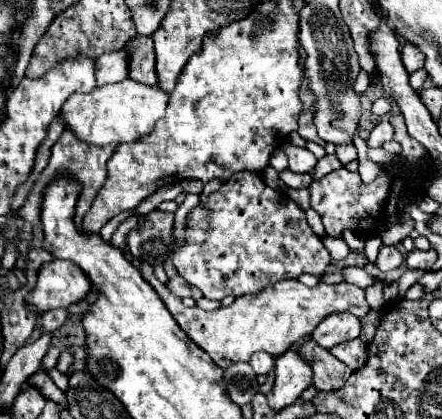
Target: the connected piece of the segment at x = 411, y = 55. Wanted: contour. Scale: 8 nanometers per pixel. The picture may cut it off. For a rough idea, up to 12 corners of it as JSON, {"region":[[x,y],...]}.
{"region":[[405,43],[401,61],[409,73],[423,67],[425,55]]}

